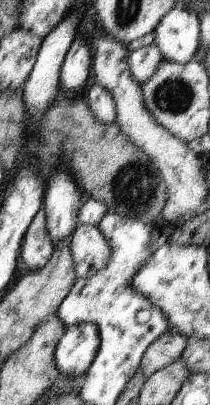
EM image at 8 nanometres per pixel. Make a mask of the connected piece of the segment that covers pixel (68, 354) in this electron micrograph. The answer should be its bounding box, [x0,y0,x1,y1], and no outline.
[54,323,101,380]

